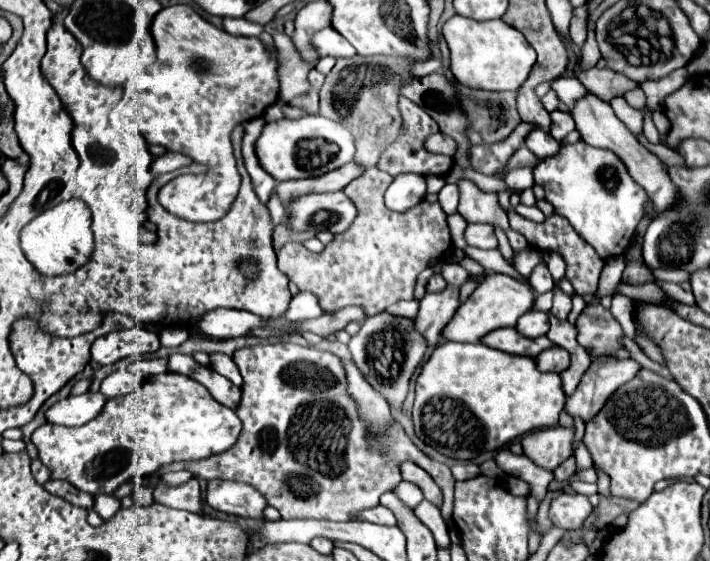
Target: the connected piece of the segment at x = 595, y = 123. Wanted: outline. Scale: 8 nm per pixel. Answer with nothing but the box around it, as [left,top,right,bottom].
[572,95,676,245]

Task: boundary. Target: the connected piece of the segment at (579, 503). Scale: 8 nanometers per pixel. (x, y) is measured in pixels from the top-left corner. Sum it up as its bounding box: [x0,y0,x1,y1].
[549,494,592,530]

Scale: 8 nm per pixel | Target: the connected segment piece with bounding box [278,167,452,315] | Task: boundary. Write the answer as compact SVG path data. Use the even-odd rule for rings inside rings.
M370 167L344 189L344 193L352 199L352 203L358 209L356 221L344 233L336 233L332 243L328 243L320 255L310 253L302 243L286 243L278 251L278 269L292 283L296 283L300 291L312 291L320 299L320 305L324 311L340 311L346 305L360 305L366 309L366 315L376 315L380 311L386 311L388 305L400 299L412 299L418 273L426 269L430 259L436 259L436 257L442 259L444 251L452 247L446 213L442 211L438 203L422 201L406 213L390 211L384 205L384 191L388 189L392 181L393 178L388 173L376 167Z

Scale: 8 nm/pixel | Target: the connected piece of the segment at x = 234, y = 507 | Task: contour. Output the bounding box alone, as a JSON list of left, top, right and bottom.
[206,481,266,519]

